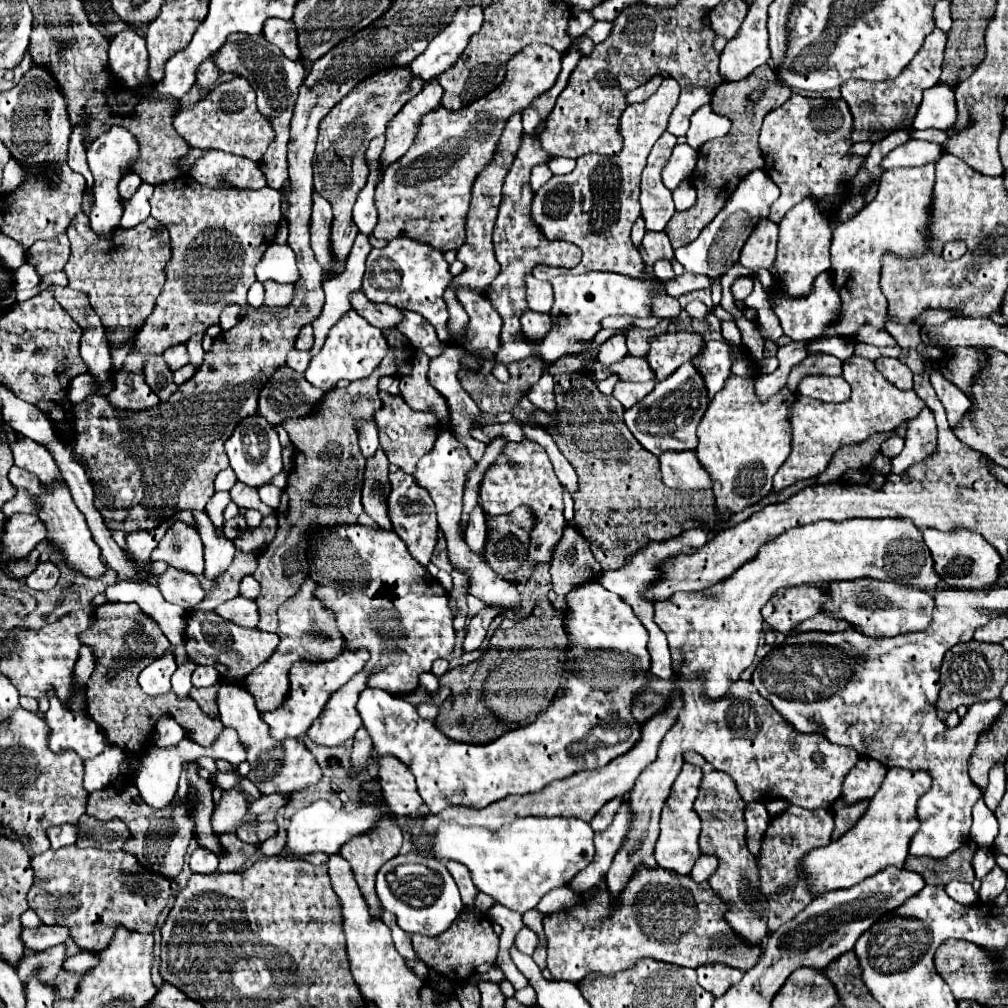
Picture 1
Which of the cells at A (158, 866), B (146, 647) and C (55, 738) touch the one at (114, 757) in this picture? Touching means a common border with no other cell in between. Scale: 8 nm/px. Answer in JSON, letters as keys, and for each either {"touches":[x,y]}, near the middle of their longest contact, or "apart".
{"A":{"touches":[98,789]},"B":{"touches":[121,750]},"C":{"touches":[97,754]}}

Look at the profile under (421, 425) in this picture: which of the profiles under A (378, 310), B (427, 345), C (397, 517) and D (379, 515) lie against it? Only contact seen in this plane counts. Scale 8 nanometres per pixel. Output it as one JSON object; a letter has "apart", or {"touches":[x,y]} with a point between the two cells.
{"A":"apart","B":"apart","C":{"touches":[405,472]},"D":{"touches":[385,454]}}

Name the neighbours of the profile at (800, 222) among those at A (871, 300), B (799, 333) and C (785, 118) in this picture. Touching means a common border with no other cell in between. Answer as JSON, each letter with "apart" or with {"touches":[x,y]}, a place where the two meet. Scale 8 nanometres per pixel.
{"A":{"touches":[829,250]},"B":{"touches":[807,294]},"C":{"touches":[797,204]}}

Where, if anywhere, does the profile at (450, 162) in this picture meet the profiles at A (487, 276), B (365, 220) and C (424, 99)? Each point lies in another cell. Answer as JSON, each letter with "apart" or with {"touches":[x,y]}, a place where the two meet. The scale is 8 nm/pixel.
{"A":{"touches":[478,173]},"B":{"touches":[374,203]},"C":{"touches":[414,138]}}

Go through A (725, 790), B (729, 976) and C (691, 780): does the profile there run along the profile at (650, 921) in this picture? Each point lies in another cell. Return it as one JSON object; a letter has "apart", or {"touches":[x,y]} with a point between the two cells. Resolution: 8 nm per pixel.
{"A":{"touches":[726,919]},"B":{"touches":[722,964]},"C":{"touches":[673,871]}}

